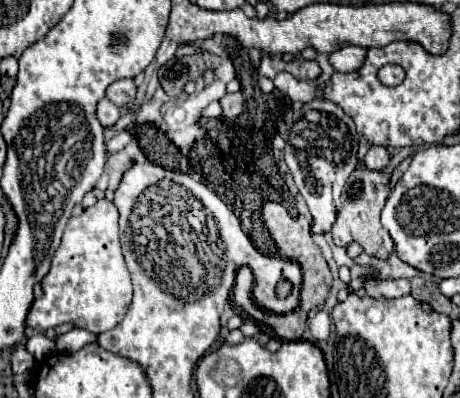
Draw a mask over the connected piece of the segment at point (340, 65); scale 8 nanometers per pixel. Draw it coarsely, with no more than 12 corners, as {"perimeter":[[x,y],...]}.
{"perimeter":[[345,45],[329,55],[335,71],[357,71],[367,49]]}

